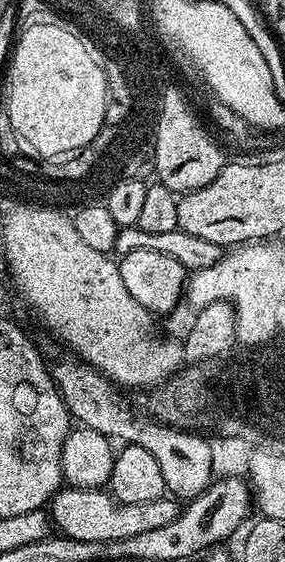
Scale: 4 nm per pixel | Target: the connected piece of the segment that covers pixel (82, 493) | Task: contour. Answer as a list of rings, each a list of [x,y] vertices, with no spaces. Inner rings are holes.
[[[66,486],[47,504],[47,514],[52,526],[62,536],[75,541],[123,541],[123,537],[136,537],[150,529],[160,529],[179,517],[182,504],[176,498],[166,497],[155,501],[118,503],[105,489],[79,489]]]

